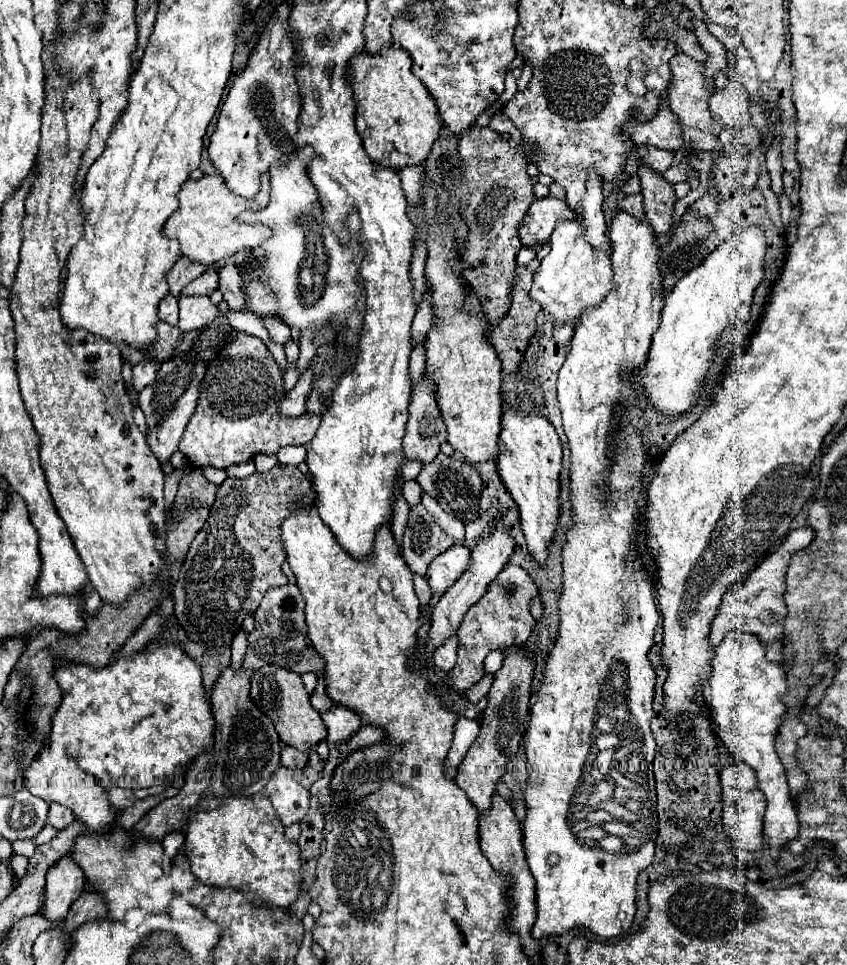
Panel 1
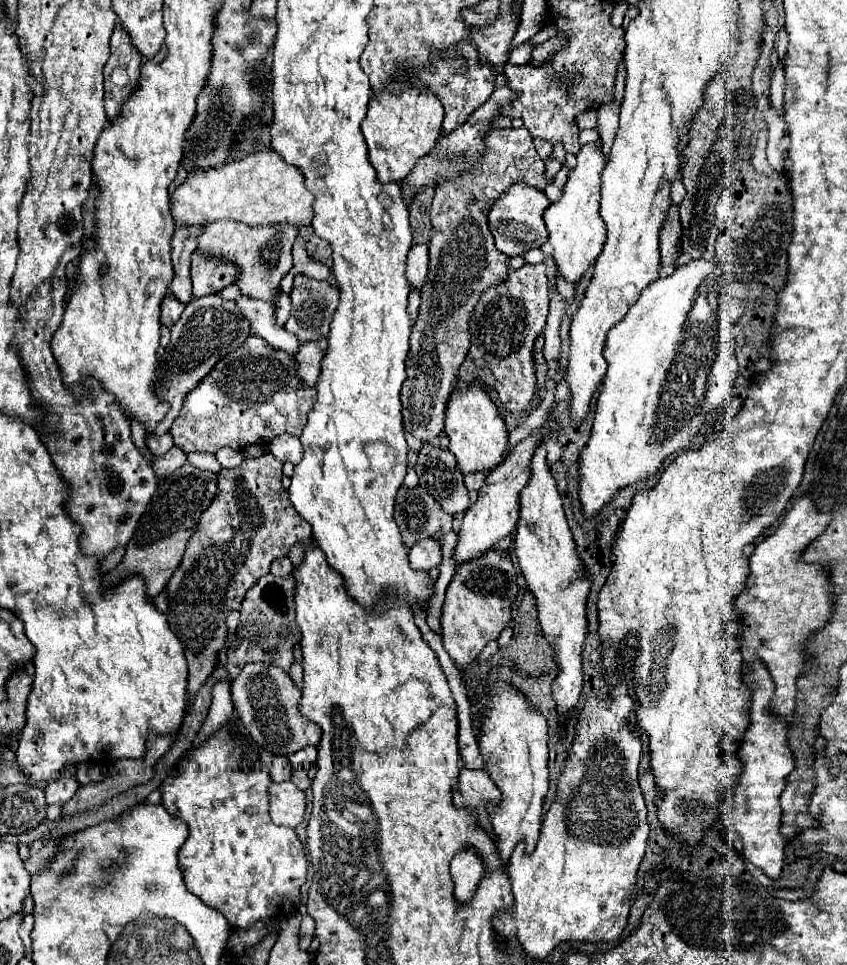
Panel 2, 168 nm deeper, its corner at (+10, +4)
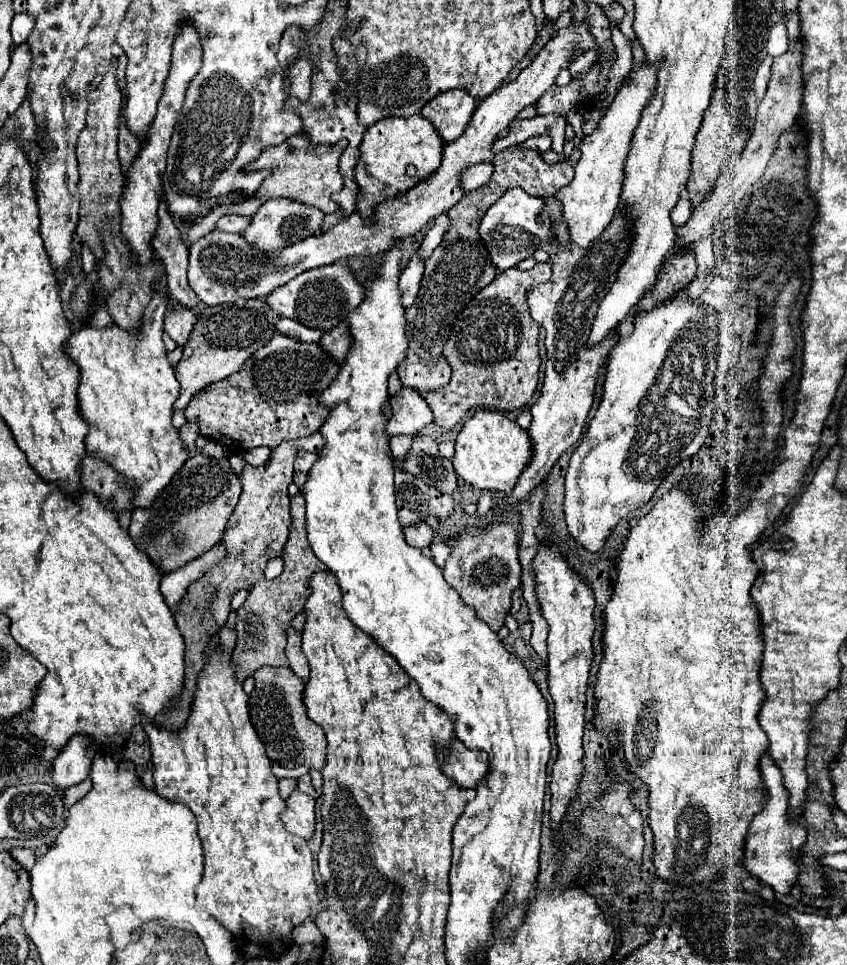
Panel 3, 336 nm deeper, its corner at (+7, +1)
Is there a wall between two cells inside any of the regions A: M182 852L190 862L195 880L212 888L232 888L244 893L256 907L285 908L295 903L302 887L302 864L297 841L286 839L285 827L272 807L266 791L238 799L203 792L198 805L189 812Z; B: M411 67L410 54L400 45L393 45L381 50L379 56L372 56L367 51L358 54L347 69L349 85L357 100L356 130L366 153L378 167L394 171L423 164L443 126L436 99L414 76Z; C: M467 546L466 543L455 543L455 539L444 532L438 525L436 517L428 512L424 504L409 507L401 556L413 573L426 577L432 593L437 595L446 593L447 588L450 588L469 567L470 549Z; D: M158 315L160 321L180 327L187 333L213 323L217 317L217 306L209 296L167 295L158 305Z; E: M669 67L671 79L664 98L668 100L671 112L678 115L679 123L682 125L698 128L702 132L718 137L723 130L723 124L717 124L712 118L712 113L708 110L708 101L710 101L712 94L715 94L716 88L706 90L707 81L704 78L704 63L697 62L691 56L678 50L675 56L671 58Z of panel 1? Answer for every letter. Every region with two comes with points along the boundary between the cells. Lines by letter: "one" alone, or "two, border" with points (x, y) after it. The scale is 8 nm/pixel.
A: one
B: one
C: two, border (454, 544), (438, 554), (429, 563), (425, 575)
D: two, border (177, 297), (178, 312), (178, 326)
E: one

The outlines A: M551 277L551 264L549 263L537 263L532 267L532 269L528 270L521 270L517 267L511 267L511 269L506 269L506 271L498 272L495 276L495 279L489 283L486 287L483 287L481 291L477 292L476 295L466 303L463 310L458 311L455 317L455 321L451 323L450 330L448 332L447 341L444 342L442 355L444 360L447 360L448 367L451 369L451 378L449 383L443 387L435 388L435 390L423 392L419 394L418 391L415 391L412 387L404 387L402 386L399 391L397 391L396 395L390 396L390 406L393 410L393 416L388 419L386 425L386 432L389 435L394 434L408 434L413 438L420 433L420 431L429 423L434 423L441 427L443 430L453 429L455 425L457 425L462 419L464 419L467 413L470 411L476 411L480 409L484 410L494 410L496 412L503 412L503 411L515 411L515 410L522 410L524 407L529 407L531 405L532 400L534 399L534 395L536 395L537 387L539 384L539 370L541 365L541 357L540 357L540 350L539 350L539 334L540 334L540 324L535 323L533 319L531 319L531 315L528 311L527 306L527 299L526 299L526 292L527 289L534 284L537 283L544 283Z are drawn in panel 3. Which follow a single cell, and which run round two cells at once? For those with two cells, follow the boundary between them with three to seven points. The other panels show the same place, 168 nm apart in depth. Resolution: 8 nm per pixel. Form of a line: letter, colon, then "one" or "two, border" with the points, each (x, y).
A: two, border (420, 394), (420, 397), (431, 411), (434, 421)

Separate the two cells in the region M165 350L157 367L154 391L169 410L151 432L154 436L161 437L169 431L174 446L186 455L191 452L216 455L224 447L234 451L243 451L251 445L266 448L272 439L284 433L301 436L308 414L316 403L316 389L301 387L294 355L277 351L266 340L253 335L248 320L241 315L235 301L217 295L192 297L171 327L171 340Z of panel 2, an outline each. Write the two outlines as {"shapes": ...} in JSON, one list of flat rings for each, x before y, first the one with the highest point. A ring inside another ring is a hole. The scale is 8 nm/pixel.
{"shapes":[[[217,295,191,298,180,318,171,327,170,343,165,346,164,358,159,360,157,367,155,395,169,406,169,410,151,432,154,436,161,437,170,430,181,412,186,396,210,373,218,361,235,352,251,335,252,328,245,316,241,315,235,301,221,299]],[[251,335,235,352,218,361,210,373,186,396,181,412,175,418,169,433,174,439,174,446,183,450,186,455,191,452,216,455,224,447,234,451,243,451,251,445,266,448,272,439,284,433,301,436,308,414,316,403,316,396,315,388,301,387,296,376,294,355,277,351,266,340]]]}

